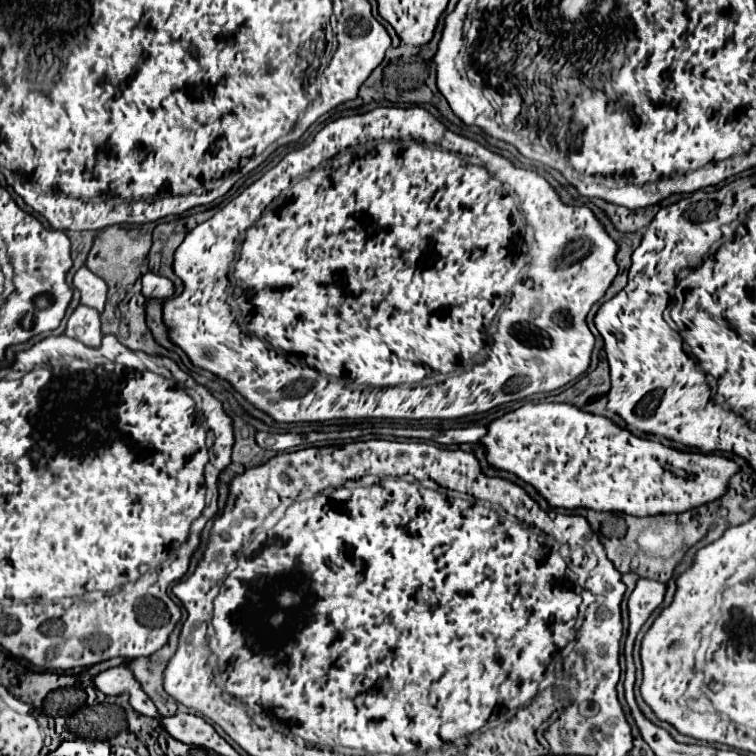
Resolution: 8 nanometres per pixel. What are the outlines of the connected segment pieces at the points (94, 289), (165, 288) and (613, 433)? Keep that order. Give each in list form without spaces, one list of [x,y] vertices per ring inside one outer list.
[[[82,267],[74,275],[74,287],[80,291],[80,303],[86,307],[96,309],[98,313],[104,311],[106,305],[106,283],[94,275],[90,269]]]
[[[146,273],[142,275],[142,293],[144,297],[158,297],[158,299],[166,299],[170,297],[174,291],[174,285],[170,279],[156,275],[156,273]]]
[[[526,403],[516,411],[494,419],[482,439],[488,449],[488,463],[496,469],[516,473],[522,481],[534,485],[538,493],[548,499],[552,507],[576,509],[586,507],[594,511],[622,511],[630,515],[658,515],[682,513],[698,505],[710,503],[726,491],[726,483],[738,471],[732,459],[706,453],[684,453],[664,447],[654,439],[640,439],[626,429],[620,429],[610,419],[584,413],[568,403]]]

